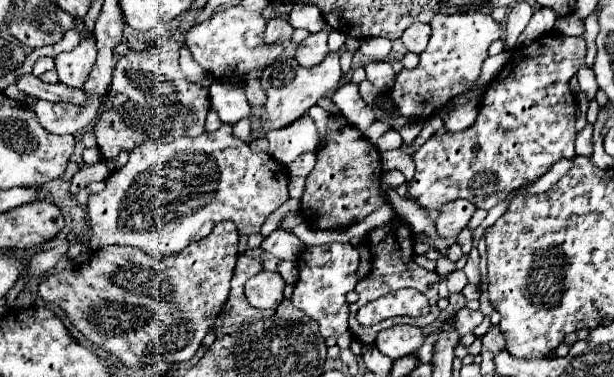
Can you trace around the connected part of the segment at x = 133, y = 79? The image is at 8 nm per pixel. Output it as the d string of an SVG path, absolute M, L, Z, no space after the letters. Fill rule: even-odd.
M173 37L159 39L143 51L123 55L113 73L113 81L103 103L99 125L95 125L97 147L105 161L119 151L131 151L145 139L175 139L181 135L197 137L203 133L209 113L209 91L189 83L179 71L179 43Z

